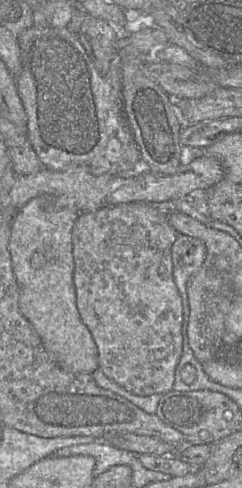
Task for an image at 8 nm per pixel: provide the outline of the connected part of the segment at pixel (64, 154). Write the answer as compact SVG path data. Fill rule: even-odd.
M33 25L19 35L18 44L21 57L21 72L16 78L16 86L27 114L27 137L42 167L51 171L62 171L76 165L87 165L95 176L104 174L120 175L132 170L140 161L140 152L123 114L122 91L115 90L111 83L99 74L80 42L78 35L71 32L68 28L38 28Z

